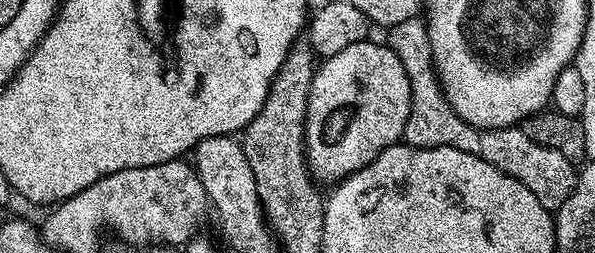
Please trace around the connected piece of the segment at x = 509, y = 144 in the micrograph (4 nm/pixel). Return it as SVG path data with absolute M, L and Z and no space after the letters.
M415 17L398 23L389 28L388 35L388 45L396 53L396 57L400 57L400 65L404 65L404 73L408 73L412 89L410 112L402 134L405 142L411 147L464 149L464 153L472 153L472 157L480 157L496 165L496 169L516 177L520 185L528 185L528 189L536 193L536 201L540 201L540 205L544 205L544 209L551 213L557 212L564 201L568 201L568 197L574 192L576 167L568 157L564 157L564 153L556 153L556 149L536 145L536 141L532 141L532 137L528 137L521 126L485 131L468 125L468 121L464 121L452 109L434 71L432 45L426 32L426 24L421 18Z

